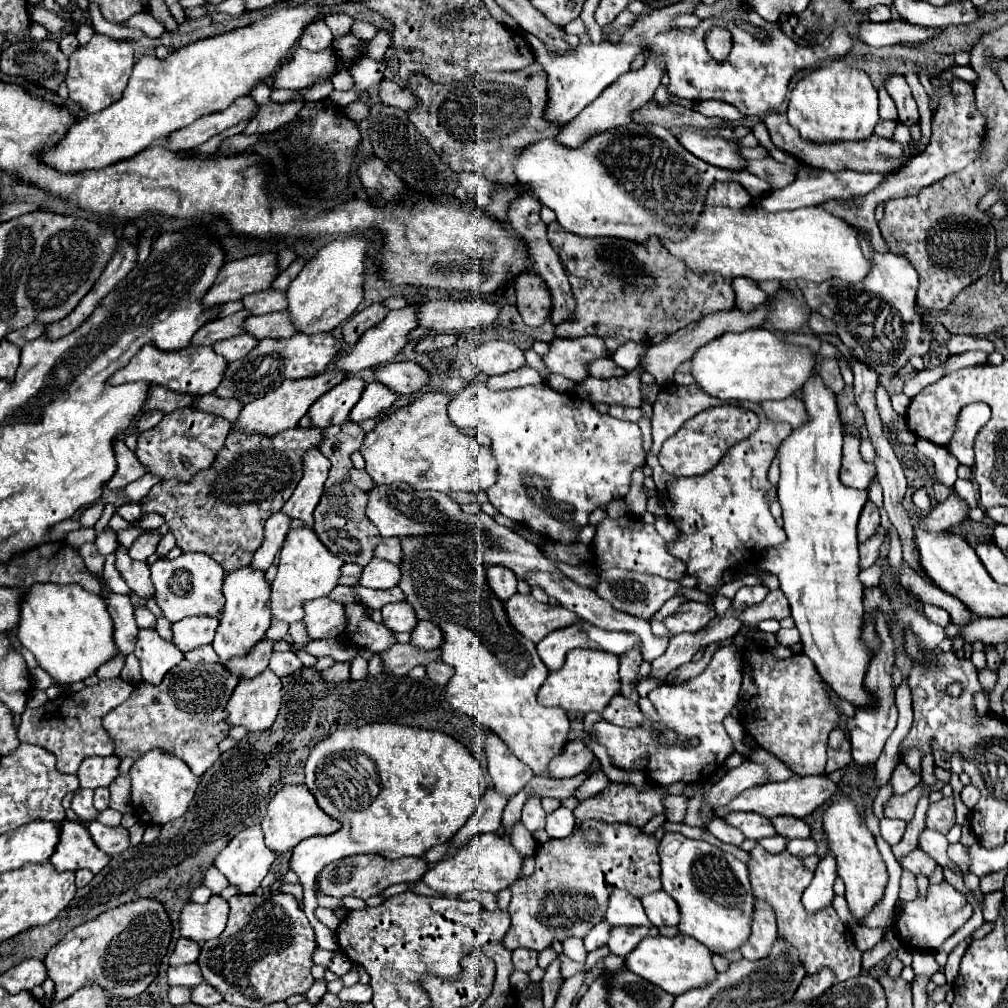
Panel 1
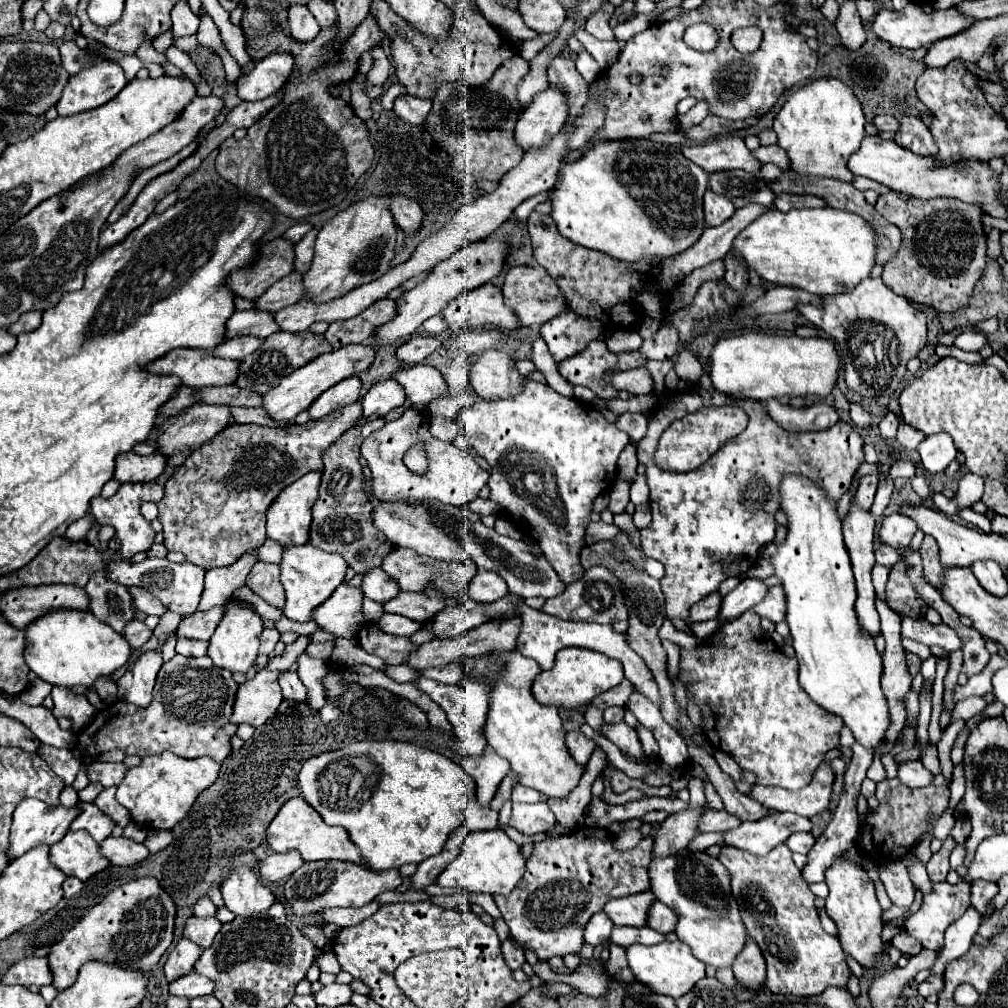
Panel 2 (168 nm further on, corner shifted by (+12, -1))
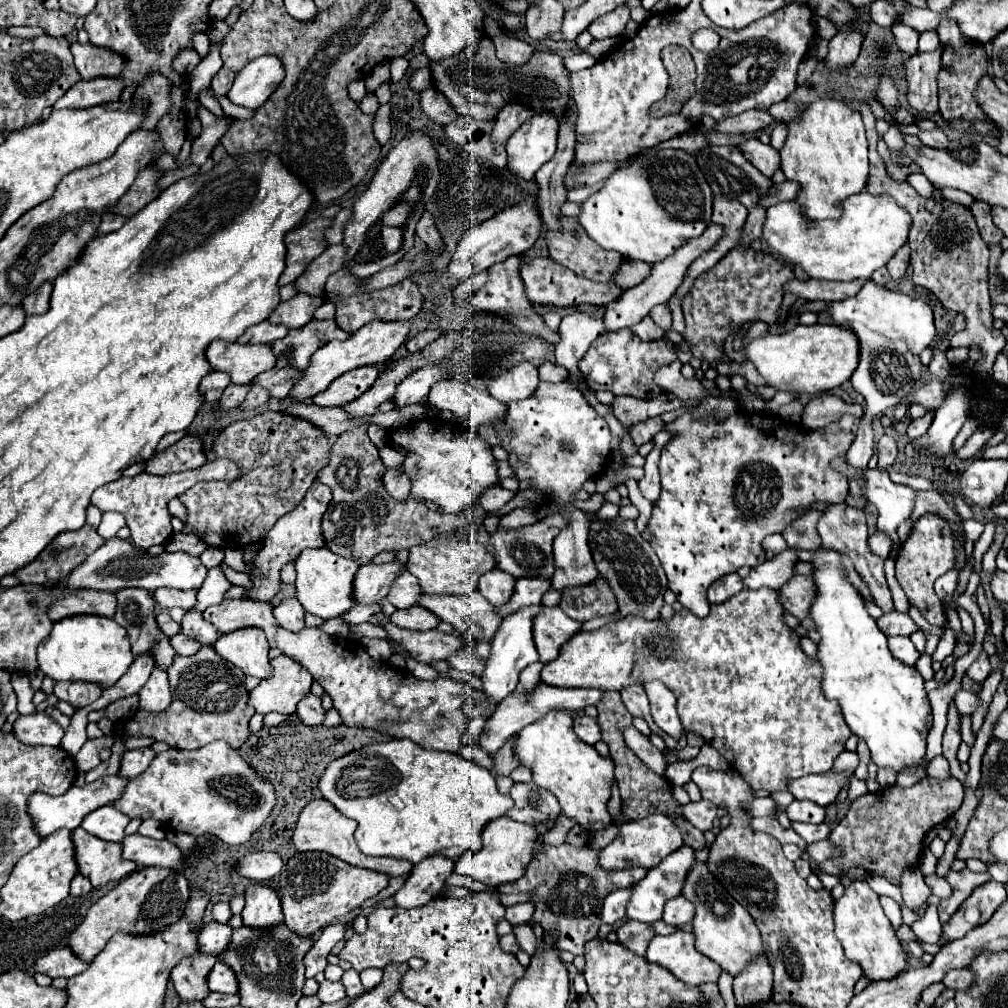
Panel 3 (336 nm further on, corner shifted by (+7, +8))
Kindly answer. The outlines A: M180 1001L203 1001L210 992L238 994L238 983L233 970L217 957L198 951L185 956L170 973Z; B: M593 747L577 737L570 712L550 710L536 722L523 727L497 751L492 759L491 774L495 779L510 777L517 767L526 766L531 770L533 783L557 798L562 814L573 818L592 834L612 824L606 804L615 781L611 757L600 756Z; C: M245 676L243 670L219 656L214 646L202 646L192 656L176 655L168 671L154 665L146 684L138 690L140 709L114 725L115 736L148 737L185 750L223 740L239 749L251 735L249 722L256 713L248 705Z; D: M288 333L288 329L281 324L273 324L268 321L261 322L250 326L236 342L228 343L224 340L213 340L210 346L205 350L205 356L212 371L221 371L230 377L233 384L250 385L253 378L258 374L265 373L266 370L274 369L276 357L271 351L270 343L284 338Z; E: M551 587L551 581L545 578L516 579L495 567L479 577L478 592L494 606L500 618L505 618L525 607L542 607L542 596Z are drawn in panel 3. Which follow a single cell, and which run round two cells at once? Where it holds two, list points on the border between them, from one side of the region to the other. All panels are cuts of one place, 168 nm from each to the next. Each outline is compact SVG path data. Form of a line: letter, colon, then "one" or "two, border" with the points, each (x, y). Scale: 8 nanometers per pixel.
A: two, border (218, 961), (212, 966), (207, 975), (206, 982), (210, 991)
B: two, border (514, 737), (513, 753), (515, 759), (520, 764)
C: two, border (168, 671), (167, 679), (171, 692), (169, 705), (161, 712), (140, 709)
D: two, border (235, 342), (252, 343), (269, 344)
E: two, border (516, 579), (512, 594), (508, 599), (503, 604), (494, 606)

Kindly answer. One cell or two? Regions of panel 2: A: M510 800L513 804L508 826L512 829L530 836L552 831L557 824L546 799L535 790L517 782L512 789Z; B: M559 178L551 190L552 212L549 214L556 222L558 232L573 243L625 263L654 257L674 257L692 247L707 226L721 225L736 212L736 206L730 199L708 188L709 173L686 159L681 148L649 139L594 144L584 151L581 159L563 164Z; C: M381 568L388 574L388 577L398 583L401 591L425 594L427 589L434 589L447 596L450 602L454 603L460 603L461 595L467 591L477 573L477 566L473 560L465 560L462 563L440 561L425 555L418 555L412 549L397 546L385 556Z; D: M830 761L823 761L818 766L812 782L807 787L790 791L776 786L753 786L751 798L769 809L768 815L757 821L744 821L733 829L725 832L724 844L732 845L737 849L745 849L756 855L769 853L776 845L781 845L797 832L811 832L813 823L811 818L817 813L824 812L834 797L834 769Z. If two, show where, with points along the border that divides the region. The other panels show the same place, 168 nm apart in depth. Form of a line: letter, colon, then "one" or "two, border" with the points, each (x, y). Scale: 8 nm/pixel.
A: two, border (543, 799), (530, 803), (513, 803)
B: two, border (707, 187), (702, 198), (704, 222), (707, 225)
C: one
D: two, border (769, 810), (796, 812), (810, 819)

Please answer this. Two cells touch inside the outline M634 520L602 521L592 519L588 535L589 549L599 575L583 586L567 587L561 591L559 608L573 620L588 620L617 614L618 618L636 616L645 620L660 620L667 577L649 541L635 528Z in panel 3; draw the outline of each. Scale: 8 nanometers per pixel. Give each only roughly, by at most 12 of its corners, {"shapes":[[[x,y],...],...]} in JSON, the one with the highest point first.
{"shapes":[[[592,519],[618,618],[660,620],[667,577],[634,520]],[[597,576],[561,591],[559,608],[573,620],[617,614],[609,581]]]}

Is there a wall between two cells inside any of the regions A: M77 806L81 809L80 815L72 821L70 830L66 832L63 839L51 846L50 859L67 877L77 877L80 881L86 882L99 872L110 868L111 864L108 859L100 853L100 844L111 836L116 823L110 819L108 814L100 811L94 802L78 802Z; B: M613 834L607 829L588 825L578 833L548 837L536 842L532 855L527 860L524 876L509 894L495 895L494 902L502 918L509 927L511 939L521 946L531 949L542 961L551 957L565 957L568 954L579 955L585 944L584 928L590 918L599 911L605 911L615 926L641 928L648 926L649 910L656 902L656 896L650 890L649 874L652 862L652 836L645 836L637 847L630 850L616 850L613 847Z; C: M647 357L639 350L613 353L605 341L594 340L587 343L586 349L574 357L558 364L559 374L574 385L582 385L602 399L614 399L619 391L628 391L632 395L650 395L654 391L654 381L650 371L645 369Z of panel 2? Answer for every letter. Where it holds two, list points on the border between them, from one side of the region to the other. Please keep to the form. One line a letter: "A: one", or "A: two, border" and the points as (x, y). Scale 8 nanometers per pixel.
A: two, border (70, 830), (85, 830), (99, 844)
B: two, border (649, 889), (610, 898), (603, 906), (603, 909)
C: two, border (643, 368), (635, 367), (612, 373), (608, 380), (618, 391)

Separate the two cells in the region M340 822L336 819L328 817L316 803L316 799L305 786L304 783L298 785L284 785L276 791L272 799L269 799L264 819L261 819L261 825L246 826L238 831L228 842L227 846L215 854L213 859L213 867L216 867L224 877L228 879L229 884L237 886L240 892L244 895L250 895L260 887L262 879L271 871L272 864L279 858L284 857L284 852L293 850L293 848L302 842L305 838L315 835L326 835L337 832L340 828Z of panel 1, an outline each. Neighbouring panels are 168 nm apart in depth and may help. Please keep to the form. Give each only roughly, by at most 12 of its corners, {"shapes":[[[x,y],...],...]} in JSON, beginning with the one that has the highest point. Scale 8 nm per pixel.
{"shapes":[[[284,785],[269,799],[265,844],[284,852],[337,832],[305,786]],[[261,825],[239,830],[213,867],[250,895],[278,858]]]}

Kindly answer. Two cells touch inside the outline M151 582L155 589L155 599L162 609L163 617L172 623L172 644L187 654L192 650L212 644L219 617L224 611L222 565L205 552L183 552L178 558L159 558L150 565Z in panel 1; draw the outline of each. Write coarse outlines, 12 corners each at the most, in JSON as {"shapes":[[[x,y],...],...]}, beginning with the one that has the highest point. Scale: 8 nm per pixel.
{"shapes":[[[205,552],[150,565],[155,599],[175,624],[220,617],[222,565]],[[219,617],[172,624],[172,644],[187,654],[212,644]]]}

